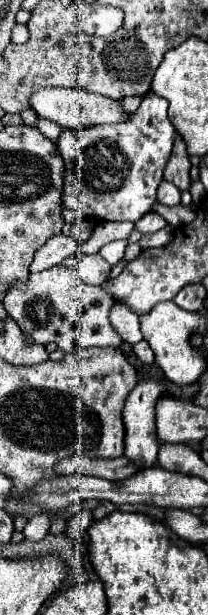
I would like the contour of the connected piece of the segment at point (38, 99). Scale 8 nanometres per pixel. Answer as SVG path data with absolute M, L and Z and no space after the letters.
M44 87L30 95L30 107L36 111L40 119L50 119L68 129L88 129L100 123L118 123L128 115L120 109L118 101L108 99L104 95L96 95L90 91L80 91L72 87Z

